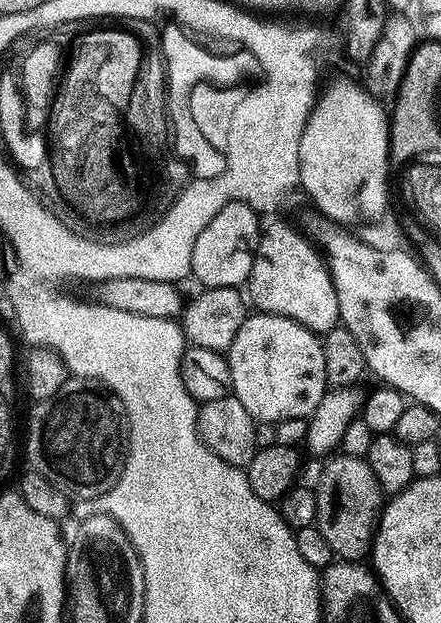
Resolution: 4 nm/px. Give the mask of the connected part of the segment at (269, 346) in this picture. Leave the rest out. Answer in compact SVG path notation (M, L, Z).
M262 311L248 316L225 356L229 363L231 393L256 422L310 418L329 388L322 340L288 317Z

